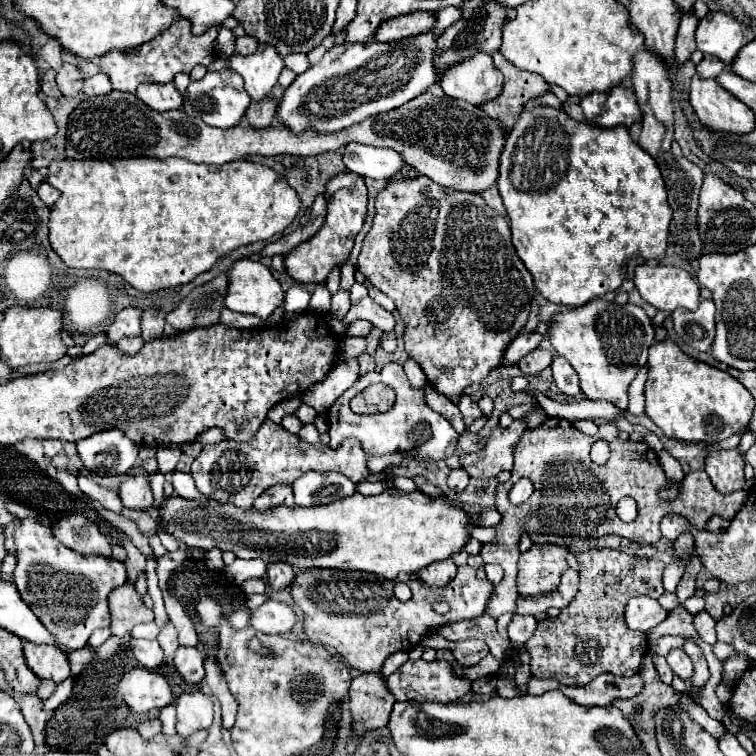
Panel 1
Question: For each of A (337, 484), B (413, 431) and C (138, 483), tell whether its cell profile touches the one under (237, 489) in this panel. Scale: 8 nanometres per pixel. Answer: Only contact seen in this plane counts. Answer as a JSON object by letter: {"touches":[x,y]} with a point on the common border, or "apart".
{"A":{"touches":[325,472]},"B":{"touches":[346,440]},"C":"apart"}

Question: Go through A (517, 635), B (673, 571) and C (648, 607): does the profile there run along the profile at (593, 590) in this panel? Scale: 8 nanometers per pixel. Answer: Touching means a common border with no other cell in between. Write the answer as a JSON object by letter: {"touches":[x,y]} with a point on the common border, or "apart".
{"A":{"touches":[533,634]},"B":{"touches":[662,579]},"C":{"touches":[627,604]}}

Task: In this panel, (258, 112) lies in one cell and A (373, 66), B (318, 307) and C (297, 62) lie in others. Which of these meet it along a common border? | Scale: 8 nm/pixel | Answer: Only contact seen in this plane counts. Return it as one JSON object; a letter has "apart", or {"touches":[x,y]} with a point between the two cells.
{"A":{"touches":[275,110]},"B":"apart","C":"apart"}

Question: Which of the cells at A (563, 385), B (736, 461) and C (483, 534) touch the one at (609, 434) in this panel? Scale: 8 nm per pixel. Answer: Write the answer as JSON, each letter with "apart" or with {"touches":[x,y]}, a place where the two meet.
{"A":"apart","B":{"touches":[717,488]},"C":{"touches":[494,538]}}

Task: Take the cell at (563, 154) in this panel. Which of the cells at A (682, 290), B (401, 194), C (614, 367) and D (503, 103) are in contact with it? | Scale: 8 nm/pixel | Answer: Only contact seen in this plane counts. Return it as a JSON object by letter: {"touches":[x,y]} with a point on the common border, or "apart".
{"A":{"touches":[650,260]},"B":{"touches":[521,260]},"C":{"touches":[586,303]},"D":{"touches":[515,122]}}

